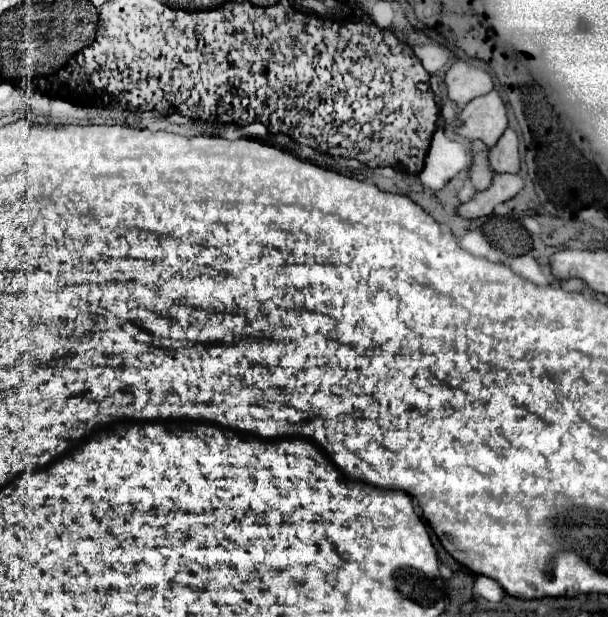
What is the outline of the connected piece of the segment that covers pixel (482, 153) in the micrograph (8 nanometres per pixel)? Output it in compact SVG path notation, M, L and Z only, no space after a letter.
M474 140L472 152L474 152L474 164L470 168L470 180L474 182L476 190L486 190L494 180L494 170L492 170L490 160L488 160L490 148L484 142Z

